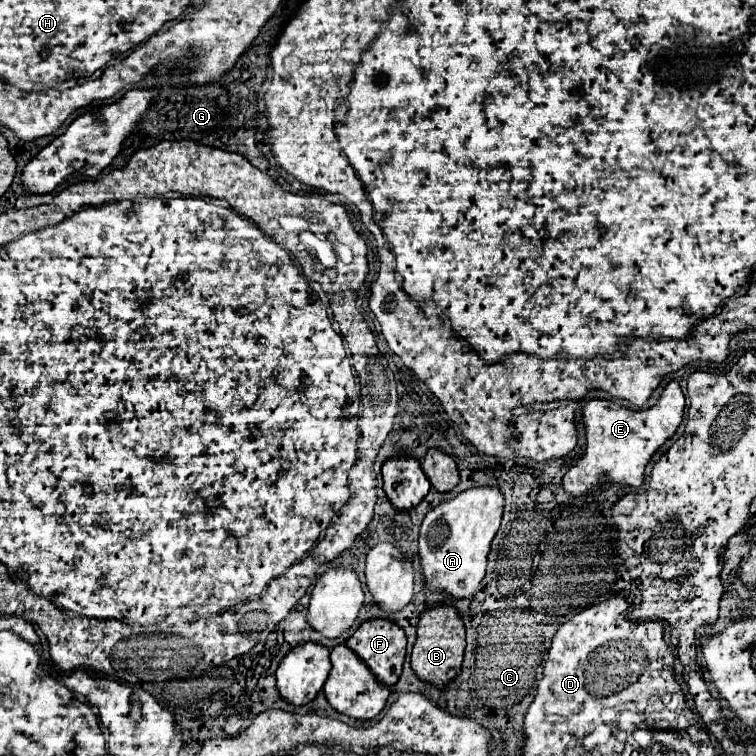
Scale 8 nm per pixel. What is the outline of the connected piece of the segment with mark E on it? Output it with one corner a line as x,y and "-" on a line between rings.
676,381
668,383
658,405
646,411
632,411
614,401
588,401
584,407
586,453
564,475
562,487
570,497
584,497
594,493
600,485
628,485
640,487
644,483
644,469
654,453
676,433
684,415
684,395

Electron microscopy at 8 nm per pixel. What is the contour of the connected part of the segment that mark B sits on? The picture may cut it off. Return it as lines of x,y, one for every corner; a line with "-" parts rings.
434,607
422,613
418,621
418,637
412,649
412,669
420,681
444,687
462,667
464,657
464,623
454,607

